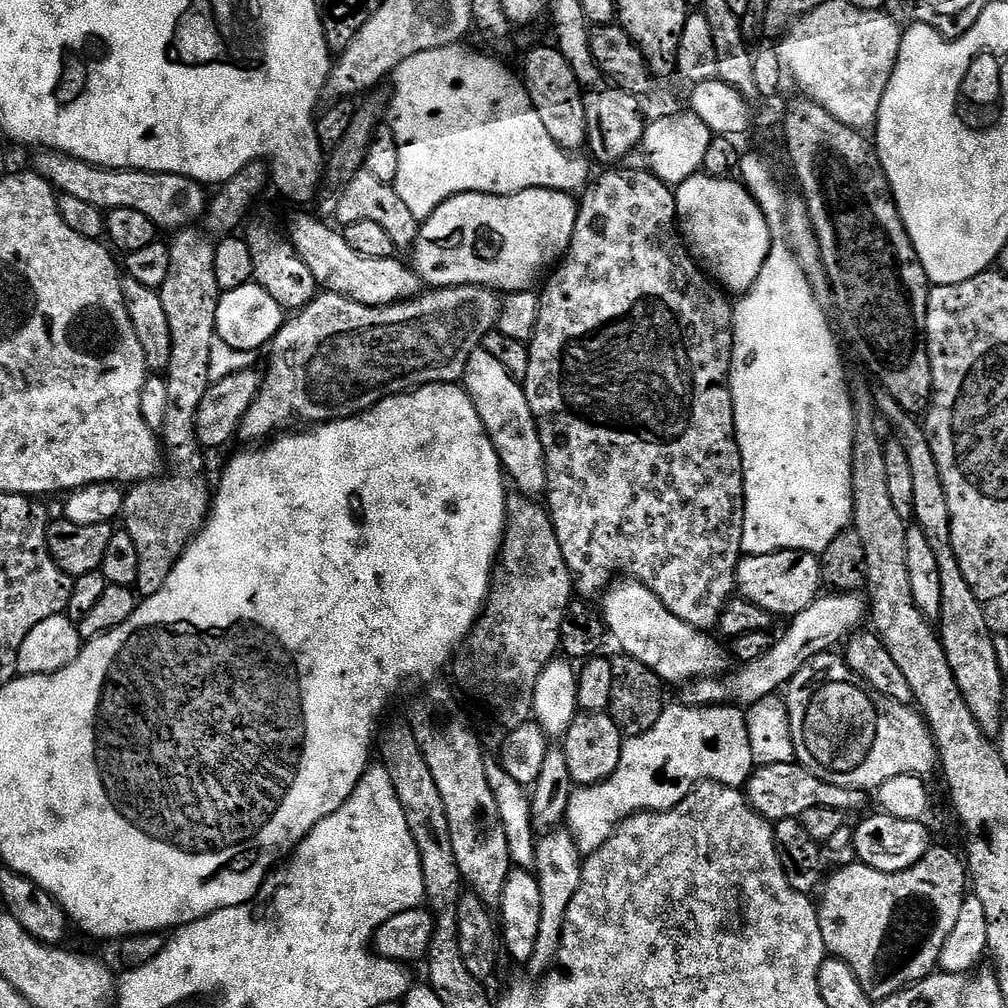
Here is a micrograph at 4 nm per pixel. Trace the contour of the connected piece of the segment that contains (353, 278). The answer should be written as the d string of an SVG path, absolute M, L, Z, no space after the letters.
M300 216L293 222L290 239L324 292L337 292L371 308L386 308L421 295L422 281L405 261L404 265L400 258L366 258L346 242L343 231L313 216Z

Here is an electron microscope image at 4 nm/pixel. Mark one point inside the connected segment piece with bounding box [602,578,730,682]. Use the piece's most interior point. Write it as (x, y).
(638, 620)

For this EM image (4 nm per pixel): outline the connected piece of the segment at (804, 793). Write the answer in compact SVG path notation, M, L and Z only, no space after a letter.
M800 763L795 764L761 764L753 771L746 785L748 803L758 815L769 822L777 820L794 820L803 817L806 810L814 810L814 806L837 808L851 813L852 808L860 808L866 799L865 793L853 788L834 786L830 782L822 782L810 770Z

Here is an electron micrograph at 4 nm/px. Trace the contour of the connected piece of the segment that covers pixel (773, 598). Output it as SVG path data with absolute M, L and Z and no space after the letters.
M771 552L761 556L744 556L736 568L738 592L749 604L757 604L773 617L791 618L806 610L821 595L824 565L814 552Z

